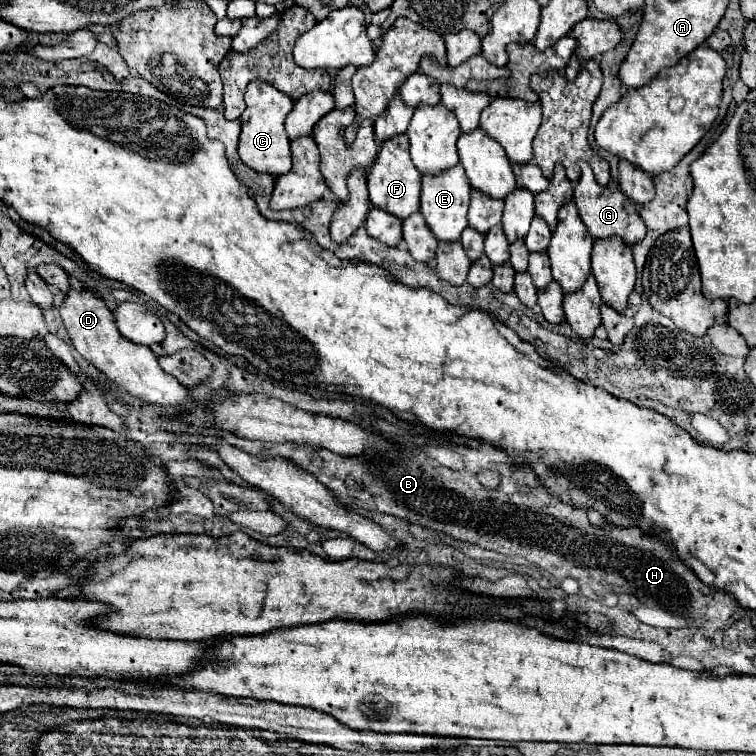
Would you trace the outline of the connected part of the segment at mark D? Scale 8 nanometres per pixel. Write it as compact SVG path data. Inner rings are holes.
M71 290L59 310L75 350L87 362L91 362L97 370L101 370L109 378L109 382L123 388L131 396L141 398L143 402L159 404L159 406L169 404L169 406L183 408L183 402L187 400L187 388L177 378L173 378L163 368L159 368L157 354L149 346L135 344L115 330L111 310L93 292L79 294Z

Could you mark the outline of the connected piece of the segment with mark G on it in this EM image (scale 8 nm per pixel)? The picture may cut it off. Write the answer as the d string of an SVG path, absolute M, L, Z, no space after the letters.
M581 162L581 178L575 186L573 200L577 204L577 210L579 210L583 224L587 226L587 230L593 238L619 236L627 246L633 246L633 244L641 242L641 238L645 238L647 230L645 230L645 224L643 224L637 208L633 206L633 202L629 202L629 198L625 198L619 188L615 188L615 190L601 188L595 182L595 176L593 176L591 166L587 162Z

